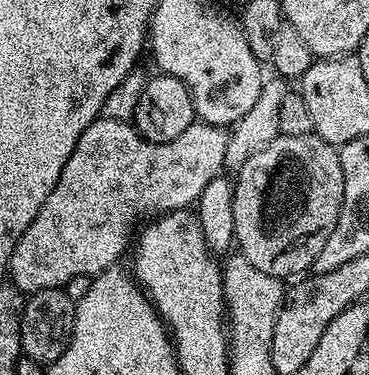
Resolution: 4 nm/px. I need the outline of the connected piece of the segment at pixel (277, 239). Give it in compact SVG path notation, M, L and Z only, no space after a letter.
M280 134L267 149L254 153L236 172L233 185L236 250L247 257L255 269L271 273L276 279L289 281L304 276L312 268L315 257L319 257L319 249L323 249L327 237L331 237L342 205L343 165L338 148L332 143L324 143L315 134Z

